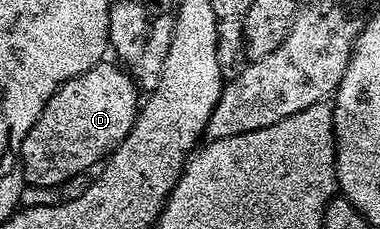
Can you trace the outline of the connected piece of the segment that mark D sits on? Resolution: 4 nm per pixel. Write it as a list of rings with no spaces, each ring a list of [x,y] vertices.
[[[110,62],[96,64],[91,70],[71,78],[61,84],[57,90],[57,100],[45,108],[45,116],[41,116],[41,124],[33,131],[33,136],[25,140],[25,161],[19,166],[19,172],[25,175],[24,183],[31,188],[57,188],[64,180],[72,178],[76,172],[85,172],[92,164],[100,165],[120,146],[123,138],[131,130],[133,121],[139,111],[139,85],[128,71],[116,68]]]

